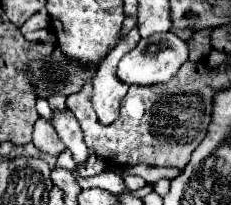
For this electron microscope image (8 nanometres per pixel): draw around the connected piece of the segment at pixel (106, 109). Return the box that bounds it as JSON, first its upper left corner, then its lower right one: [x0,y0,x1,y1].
[93,27,141,123]

